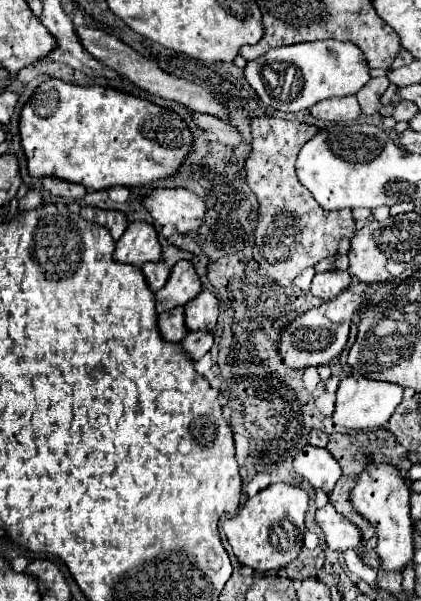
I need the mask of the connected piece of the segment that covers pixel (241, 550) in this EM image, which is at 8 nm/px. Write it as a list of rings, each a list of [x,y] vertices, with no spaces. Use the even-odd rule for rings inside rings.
[[[287,483],[269,485],[267,489],[249,497],[235,515],[223,521],[223,531],[239,563],[265,573],[295,561],[303,547],[303,533],[305,533],[303,519],[307,513],[307,505],[309,495],[301,487]]]

